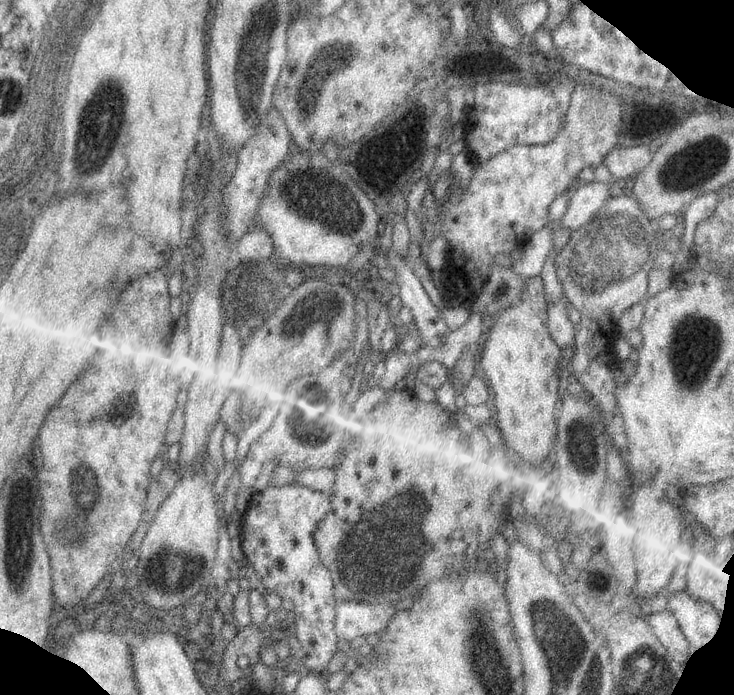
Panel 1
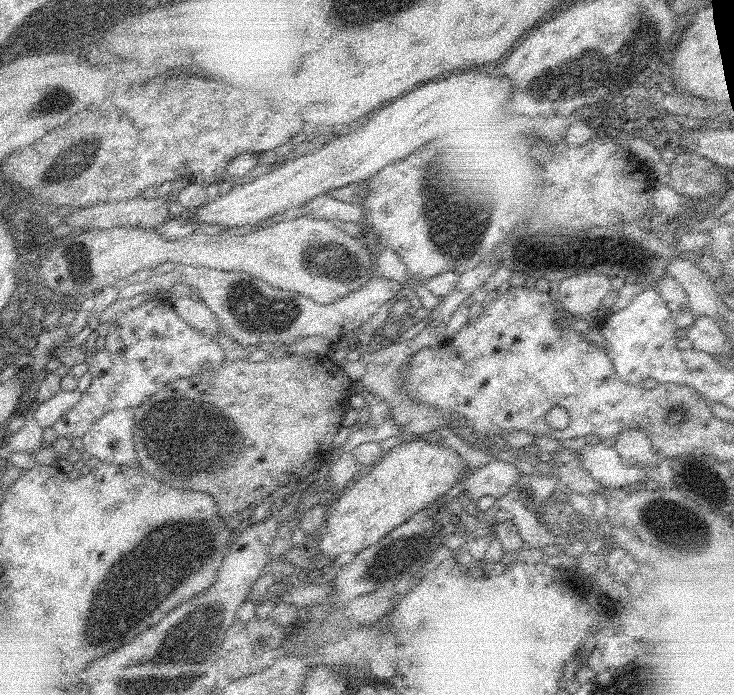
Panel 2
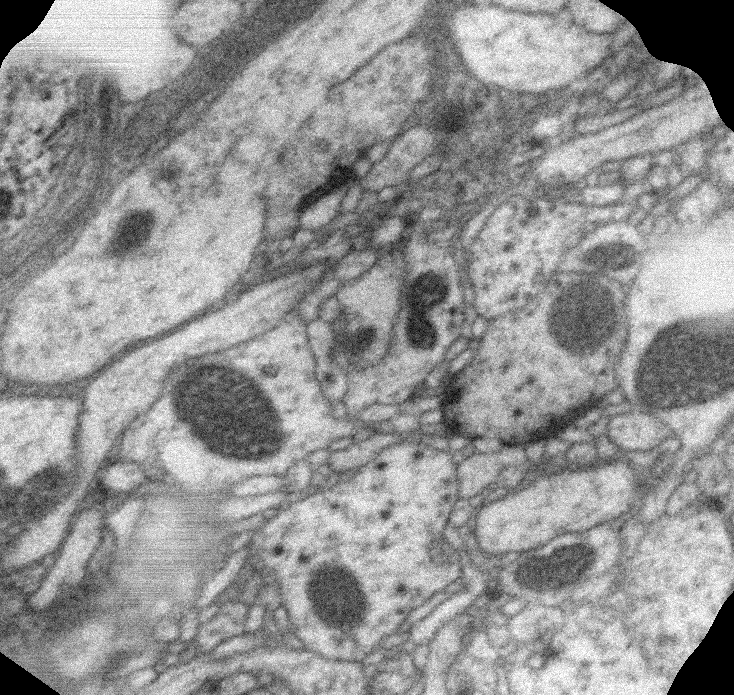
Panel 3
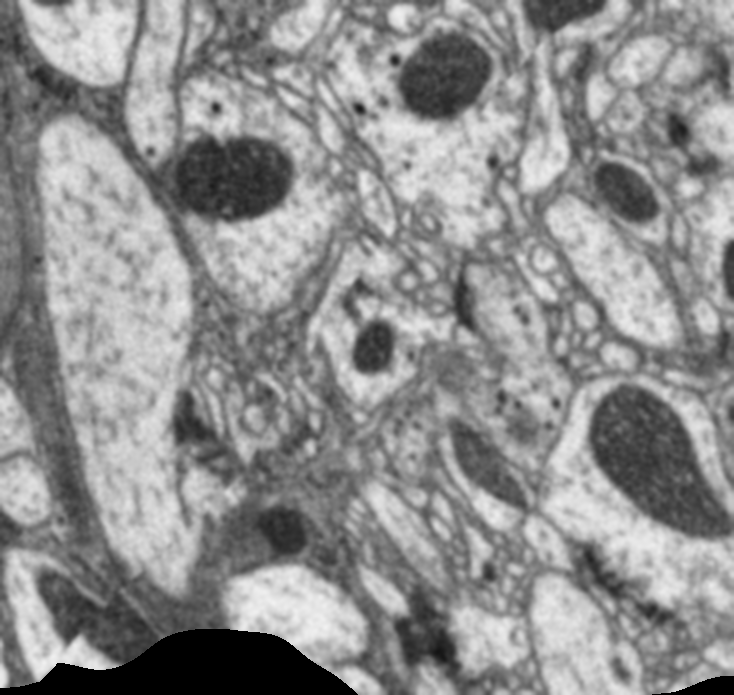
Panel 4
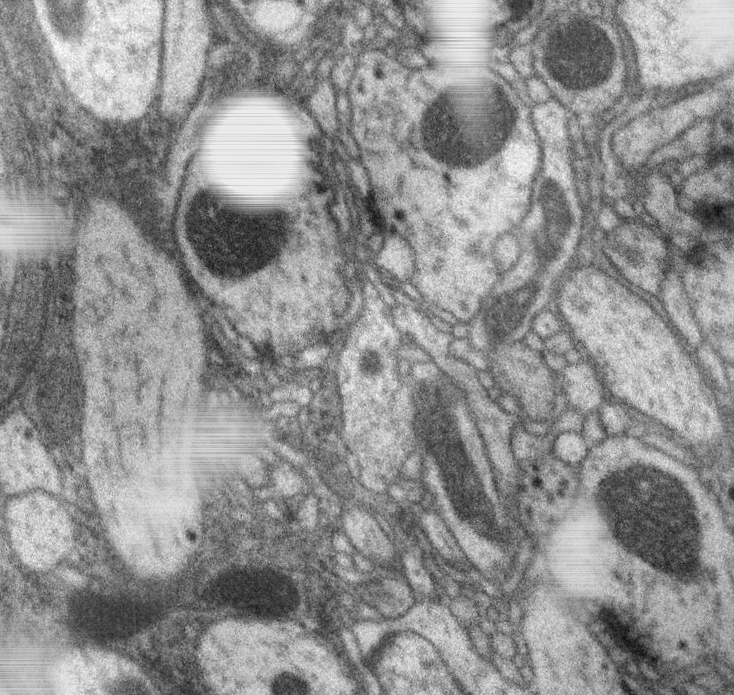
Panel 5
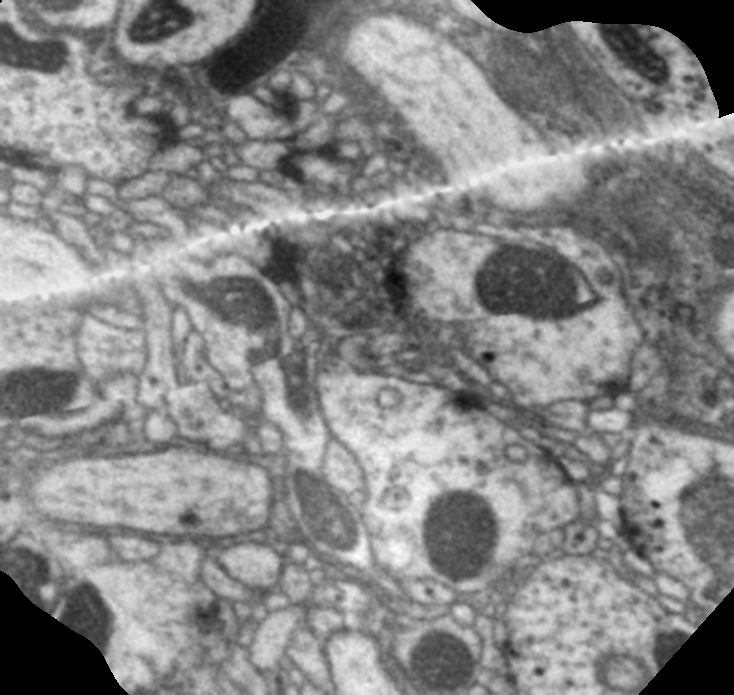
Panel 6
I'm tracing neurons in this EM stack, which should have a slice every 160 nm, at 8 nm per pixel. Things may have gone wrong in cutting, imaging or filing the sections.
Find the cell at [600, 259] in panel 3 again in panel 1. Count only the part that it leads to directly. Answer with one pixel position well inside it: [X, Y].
[352, 620]

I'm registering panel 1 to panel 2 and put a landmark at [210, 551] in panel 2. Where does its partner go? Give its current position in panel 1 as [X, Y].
[495, 585]

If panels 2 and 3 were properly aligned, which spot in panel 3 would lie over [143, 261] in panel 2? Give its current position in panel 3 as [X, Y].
[453, 185]

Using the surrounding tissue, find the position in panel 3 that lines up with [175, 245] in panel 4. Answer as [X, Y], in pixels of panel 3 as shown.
[194, 306]

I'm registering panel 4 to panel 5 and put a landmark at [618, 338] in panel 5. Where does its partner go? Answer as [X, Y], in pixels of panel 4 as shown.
[605, 272]

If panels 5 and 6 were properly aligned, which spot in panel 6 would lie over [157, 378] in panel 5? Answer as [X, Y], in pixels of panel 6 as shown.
[454, 146]

